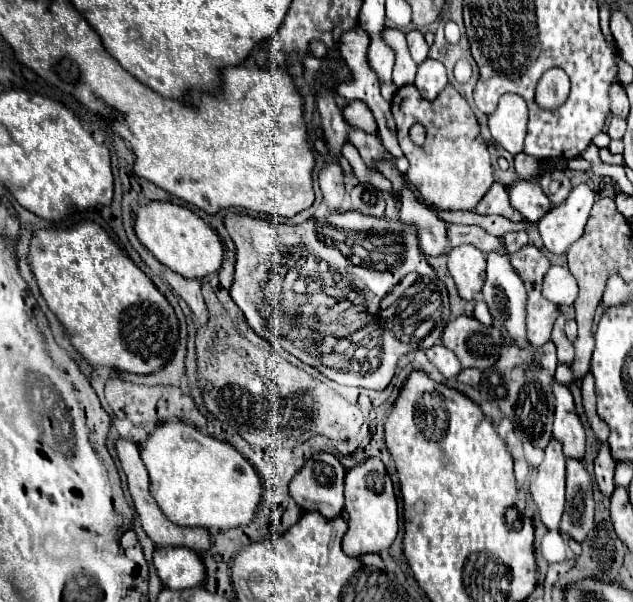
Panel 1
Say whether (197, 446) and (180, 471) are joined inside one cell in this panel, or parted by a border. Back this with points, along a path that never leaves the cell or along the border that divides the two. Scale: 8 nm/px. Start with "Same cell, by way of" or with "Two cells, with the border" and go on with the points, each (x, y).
Same cell, by way of (185, 462)

